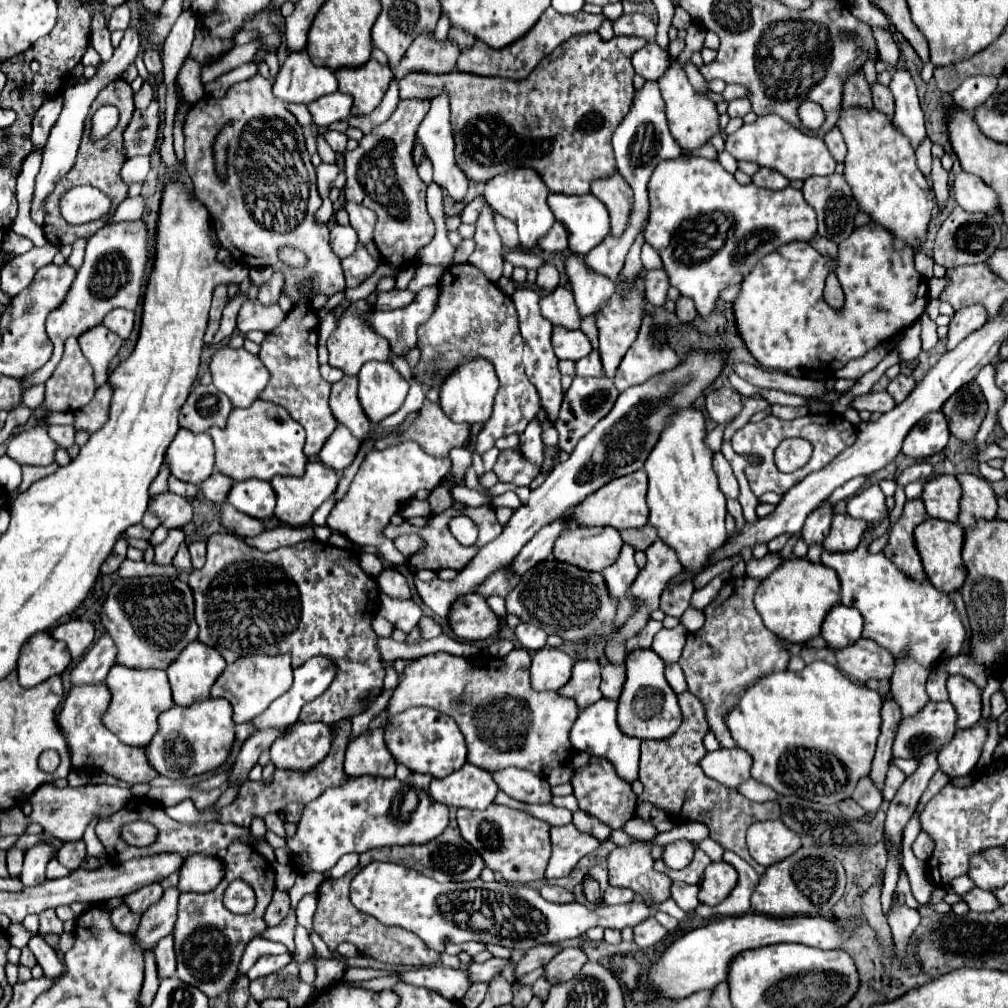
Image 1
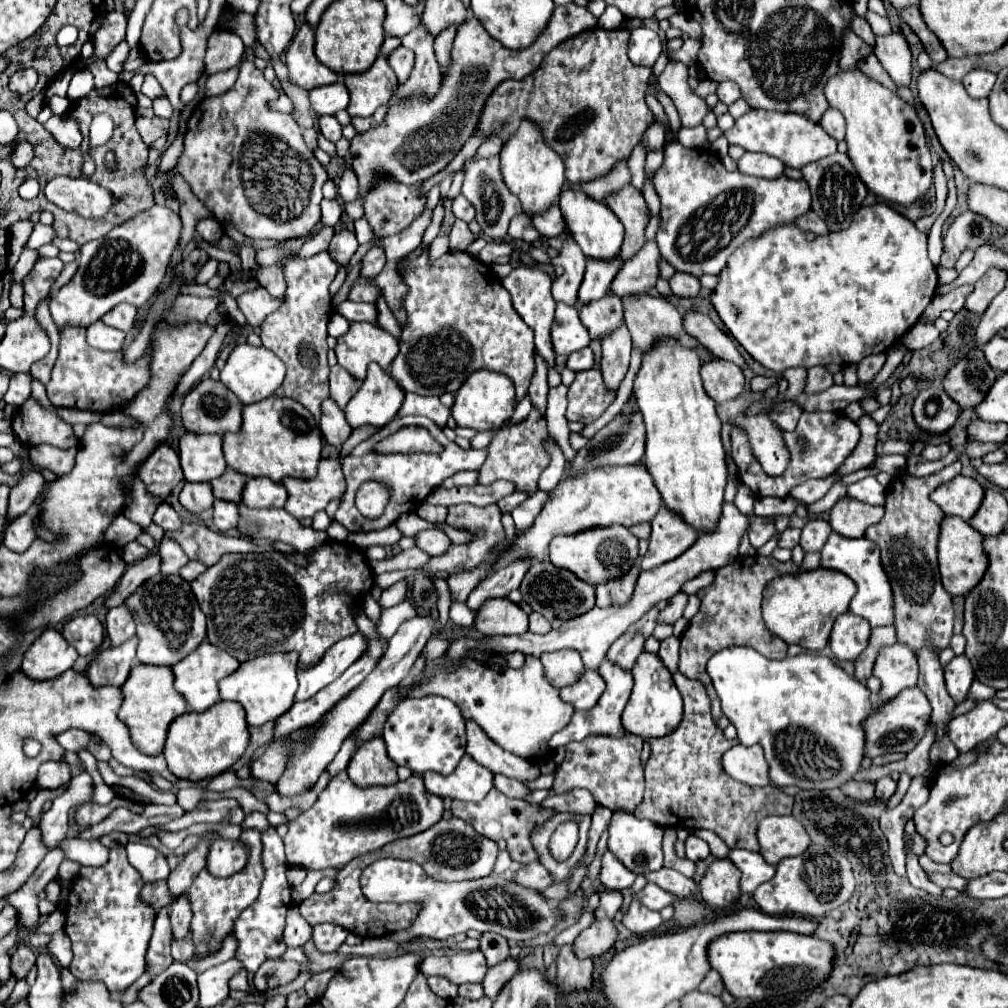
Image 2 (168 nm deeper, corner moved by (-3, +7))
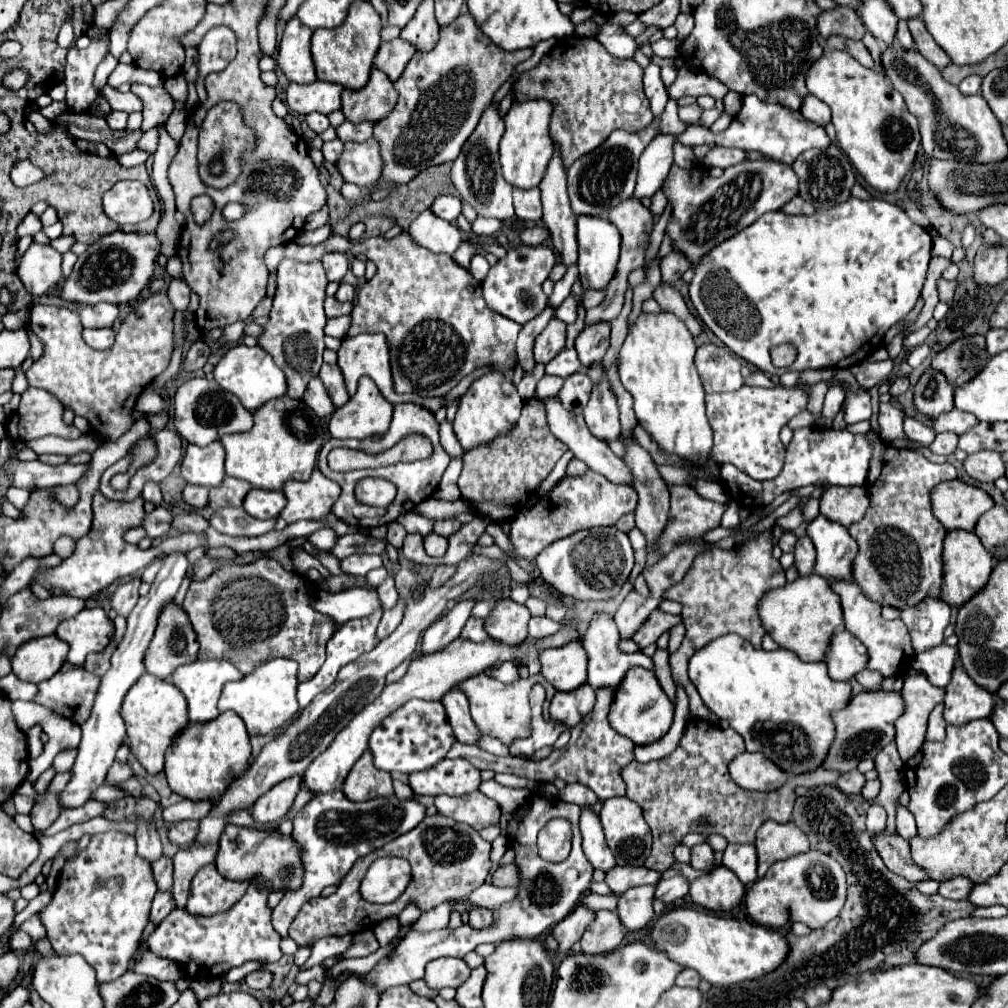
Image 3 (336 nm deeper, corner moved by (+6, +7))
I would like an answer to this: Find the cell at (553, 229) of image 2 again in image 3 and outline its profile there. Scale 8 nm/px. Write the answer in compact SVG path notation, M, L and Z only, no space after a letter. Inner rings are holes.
M513 188L513 206L515 206L515 216L523 222L537 222L543 216L539 188L529 188L529 190Z

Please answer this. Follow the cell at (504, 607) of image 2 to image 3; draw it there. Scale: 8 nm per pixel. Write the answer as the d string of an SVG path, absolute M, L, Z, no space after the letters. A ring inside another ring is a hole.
M499 600L493 612L485 618L485 630L491 638L503 640L503 644L521 644L529 638L527 624L531 612L513 600Z

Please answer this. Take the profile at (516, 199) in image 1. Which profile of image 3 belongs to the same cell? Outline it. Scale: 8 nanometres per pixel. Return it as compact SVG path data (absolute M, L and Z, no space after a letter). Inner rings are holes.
M529 100L529 102L513 102L509 112L505 114L505 134L499 146L503 176L515 188L535 188L543 180L545 168L553 154L553 140L549 136L549 120L551 120L551 102L549 100Z

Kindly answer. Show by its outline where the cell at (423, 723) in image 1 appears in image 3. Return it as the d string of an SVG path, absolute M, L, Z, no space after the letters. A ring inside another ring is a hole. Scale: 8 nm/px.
M409 700L403 708L387 716L381 726L369 738L369 752L373 754L373 764L385 772L419 772L427 770L445 758L447 750L453 746L455 736L449 726L445 708L441 702Z

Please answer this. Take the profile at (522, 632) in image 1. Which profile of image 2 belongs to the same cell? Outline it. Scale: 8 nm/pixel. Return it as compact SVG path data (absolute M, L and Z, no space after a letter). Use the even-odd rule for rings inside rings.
M532 612L530 614L530 628L528 630L534 632L534 634L548 634L552 630L552 626L550 626L550 622L544 616Z

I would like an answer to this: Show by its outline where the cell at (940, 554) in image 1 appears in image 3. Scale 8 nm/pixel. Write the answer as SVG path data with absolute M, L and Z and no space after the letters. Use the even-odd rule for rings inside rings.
M953 530L947 532L943 544L943 588L941 598L951 606L963 606L973 594L985 588L989 582L989 572L993 570L993 558L983 548L981 540L973 532Z

